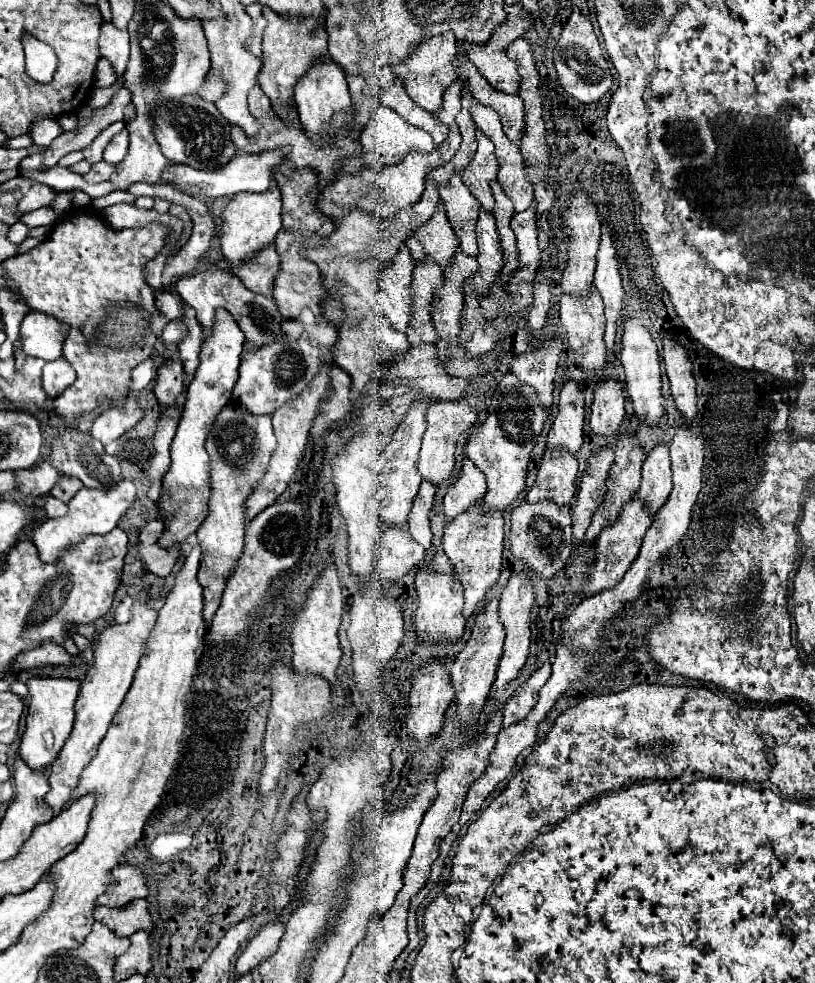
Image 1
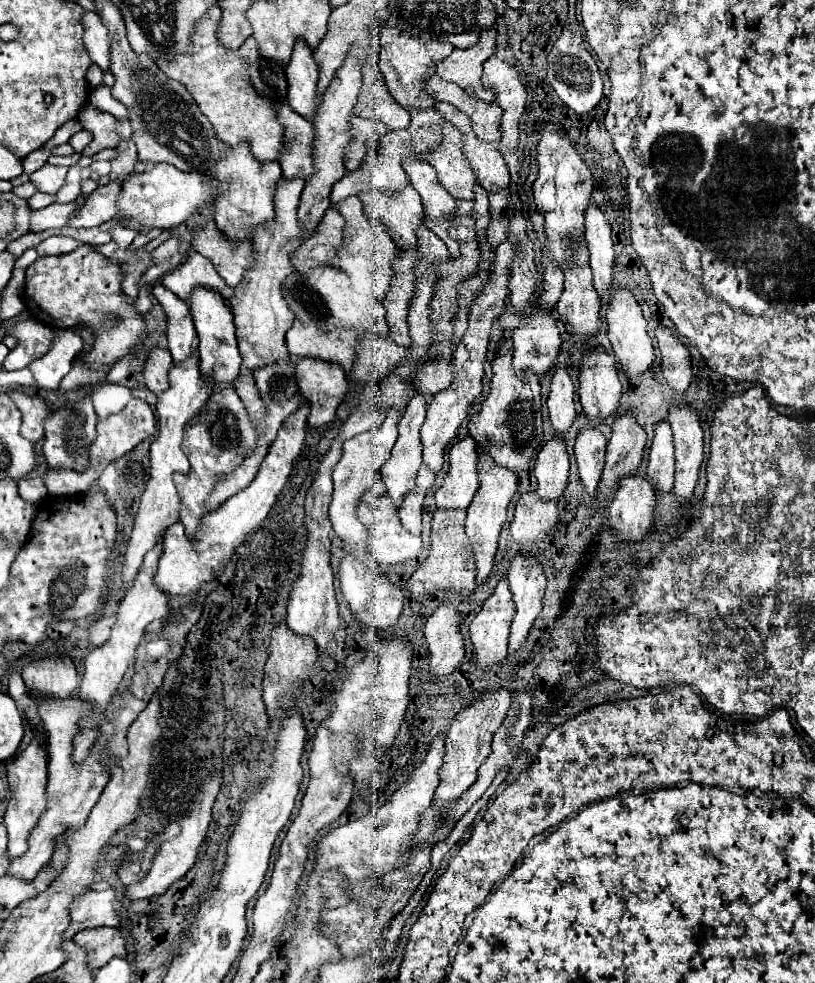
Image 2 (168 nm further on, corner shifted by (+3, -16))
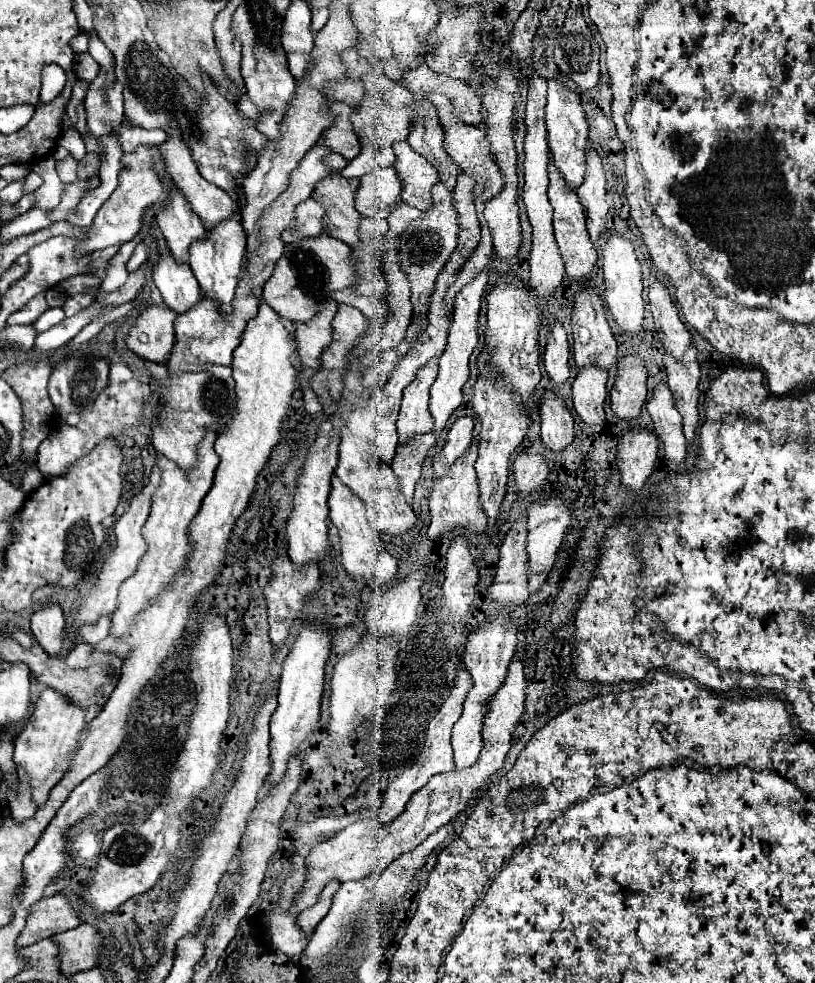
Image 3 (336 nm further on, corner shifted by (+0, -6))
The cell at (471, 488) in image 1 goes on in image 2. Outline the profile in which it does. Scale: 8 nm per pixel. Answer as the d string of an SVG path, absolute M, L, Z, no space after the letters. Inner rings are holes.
M467 434L449 448L449 470L447 476L435 492L435 502L439 508L461 508L471 504L477 492L477 470L475 470L475 440Z

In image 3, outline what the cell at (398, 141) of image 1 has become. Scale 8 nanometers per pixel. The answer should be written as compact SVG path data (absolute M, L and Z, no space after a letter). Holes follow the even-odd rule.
M334 102L330 110L334 114L334 124L322 132L326 134L326 146L330 146L330 150L344 156L346 160L352 160L360 152L360 140L354 134L354 126L350 122L354 110L342 102Z

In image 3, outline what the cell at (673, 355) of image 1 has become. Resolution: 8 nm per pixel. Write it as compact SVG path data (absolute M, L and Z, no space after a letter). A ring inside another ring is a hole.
M656 282L650 288L648 304L650 304L650 312L654 316L656 332L662 340L664 350L668 354L672 354L674 358L682 360L682 356L688 352L688 348L692 344L692 336L690 336L688 328L684 326L684 322L680 320L678 310L672 304L670 292L666 290L666 286L662 282Z

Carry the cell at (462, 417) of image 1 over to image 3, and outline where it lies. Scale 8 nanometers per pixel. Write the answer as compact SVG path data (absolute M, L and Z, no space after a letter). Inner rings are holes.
M492 260L456 296L453 322L448 335L448 346L446 346L446 352L440 356L438 378L430 388L430 414L432 414L432 420L434 420L434 430L432 432L436 436L440 436L440 432L444 430L450 414L462 404L462 386L470 378L468 362L470 362L470 356L472 356L472 352L478 344L478 316L480 316L480 306L482 306L484 290L488 286L490 272L492 272Z

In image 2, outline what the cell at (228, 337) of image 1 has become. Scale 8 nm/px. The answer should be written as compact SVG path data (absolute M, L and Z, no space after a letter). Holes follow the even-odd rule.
M197 288L191 294L191 316L199 334L199 358L201 358L201 370L215 382L215 390L235 382L241 368L241 356L237 348L235 338L235 326L233 326L233 314L227 304L223 304L223 296L219 292L211 292L209 288Z

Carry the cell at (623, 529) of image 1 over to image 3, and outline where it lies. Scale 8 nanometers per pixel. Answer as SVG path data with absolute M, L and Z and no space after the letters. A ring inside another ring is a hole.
M634 426L622 432L622 438L618 442L616 464L620 468L620 480L628 490L638 492L644 488L646 480L654 470L656 450L658 438L648 430Z

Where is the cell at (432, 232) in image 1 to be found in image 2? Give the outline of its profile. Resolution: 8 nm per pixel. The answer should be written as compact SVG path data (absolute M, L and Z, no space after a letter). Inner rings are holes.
M407 184L401 192L361 192L365 214L387 228L391 240L401 250L413 250L417 246L417 228L423 224L423 204L415 188Z

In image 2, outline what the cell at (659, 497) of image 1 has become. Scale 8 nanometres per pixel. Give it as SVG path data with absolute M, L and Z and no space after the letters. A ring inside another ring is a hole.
M661 420L655 424L655 438L651 444L647 478L653 488L661 492L669 492L675 480L675 454L673 454L673 432L669 422Z

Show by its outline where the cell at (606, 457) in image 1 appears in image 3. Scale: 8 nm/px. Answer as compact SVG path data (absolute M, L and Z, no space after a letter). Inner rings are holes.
M602 368L578 370L572 384L574 412L588 426L604 424L604 400L606 400L608 374Z

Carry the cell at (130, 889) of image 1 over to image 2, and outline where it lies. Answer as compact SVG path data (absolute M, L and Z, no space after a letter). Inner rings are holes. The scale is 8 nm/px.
M107 888L103 892L85 892L71 904L71 920L63 936L73 938L77 932L99 926L119 926L119 914L115 910L115 890Z

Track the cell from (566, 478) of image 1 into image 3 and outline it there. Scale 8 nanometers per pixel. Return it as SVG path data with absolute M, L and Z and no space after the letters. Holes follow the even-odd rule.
M546 392L540 404L540 436L548 454L560 454L574 440L574 420L558 394Z

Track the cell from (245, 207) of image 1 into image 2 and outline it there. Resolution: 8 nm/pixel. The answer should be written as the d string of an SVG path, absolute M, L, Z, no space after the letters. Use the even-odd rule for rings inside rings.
M241 144L239 148L225 148L223 160L219 160L215 168L211 168L209 176L213 180L227 180L227 192L223 192L223 196L219 196L219 200L213 206L215 222L219 230L229 238L241 242L249 238L249 232L253 232L257 224L267 224L275 218L273 192L277 180L281 178L279 164L259 164L255 156L251 156L247 144Z

